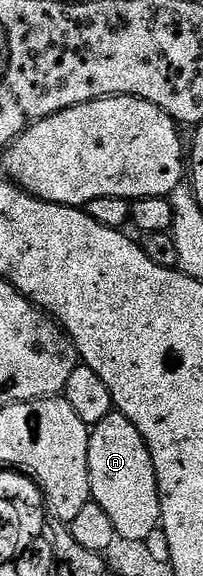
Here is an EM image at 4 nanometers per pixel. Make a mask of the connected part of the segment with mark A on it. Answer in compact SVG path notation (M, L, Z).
M113 413L95 424L88 437L88 472L90 473L91 502L102 505L114 525L117 536L129 541L151 540L160 527L160 490L156 484L156 470L142 433L125 415Z

